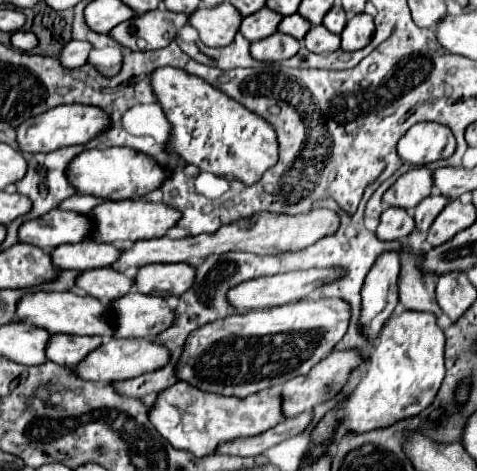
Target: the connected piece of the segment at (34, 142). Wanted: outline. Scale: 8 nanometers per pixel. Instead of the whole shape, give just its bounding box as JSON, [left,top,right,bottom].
[16,105,108,153]

